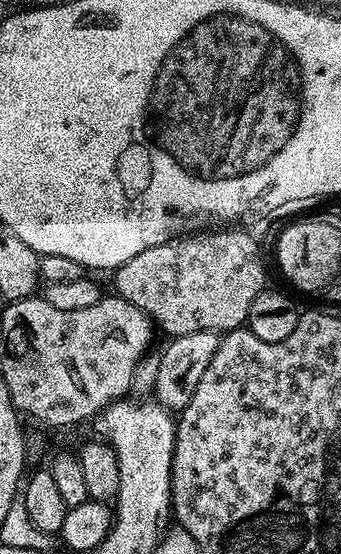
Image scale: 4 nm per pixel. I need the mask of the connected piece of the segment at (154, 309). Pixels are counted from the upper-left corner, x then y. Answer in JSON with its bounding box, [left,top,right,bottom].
[112,230,265,337]

